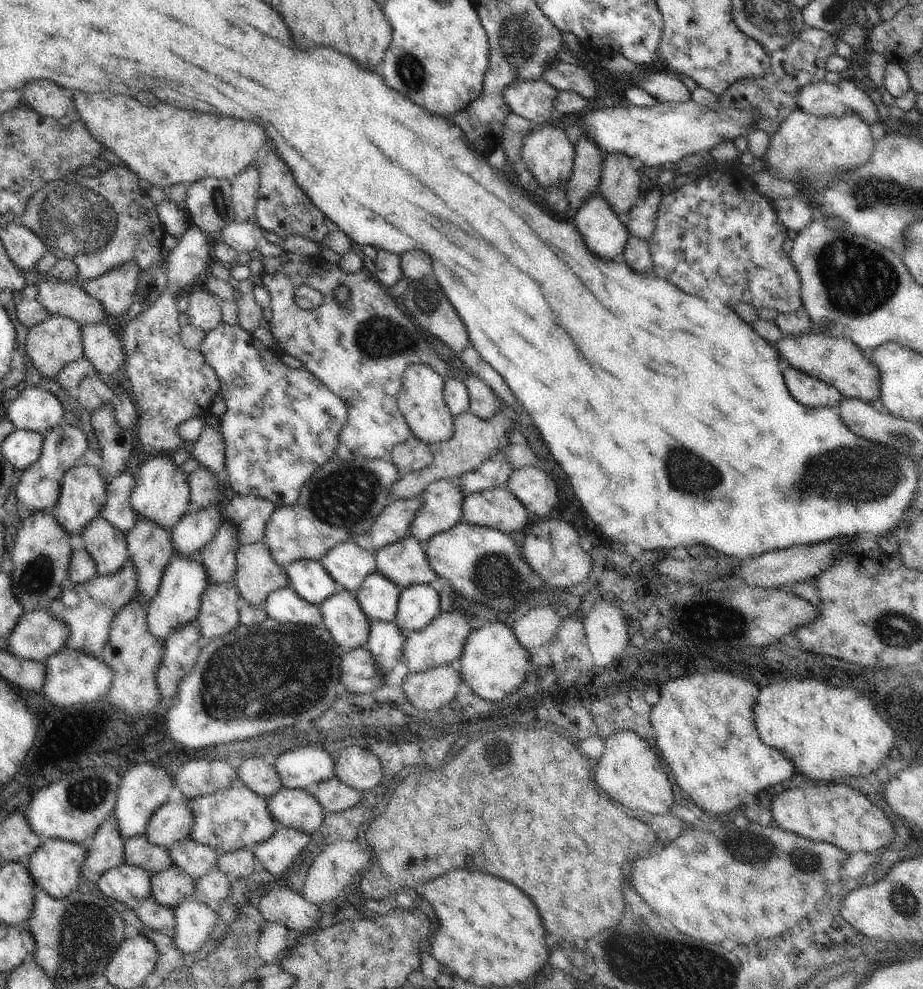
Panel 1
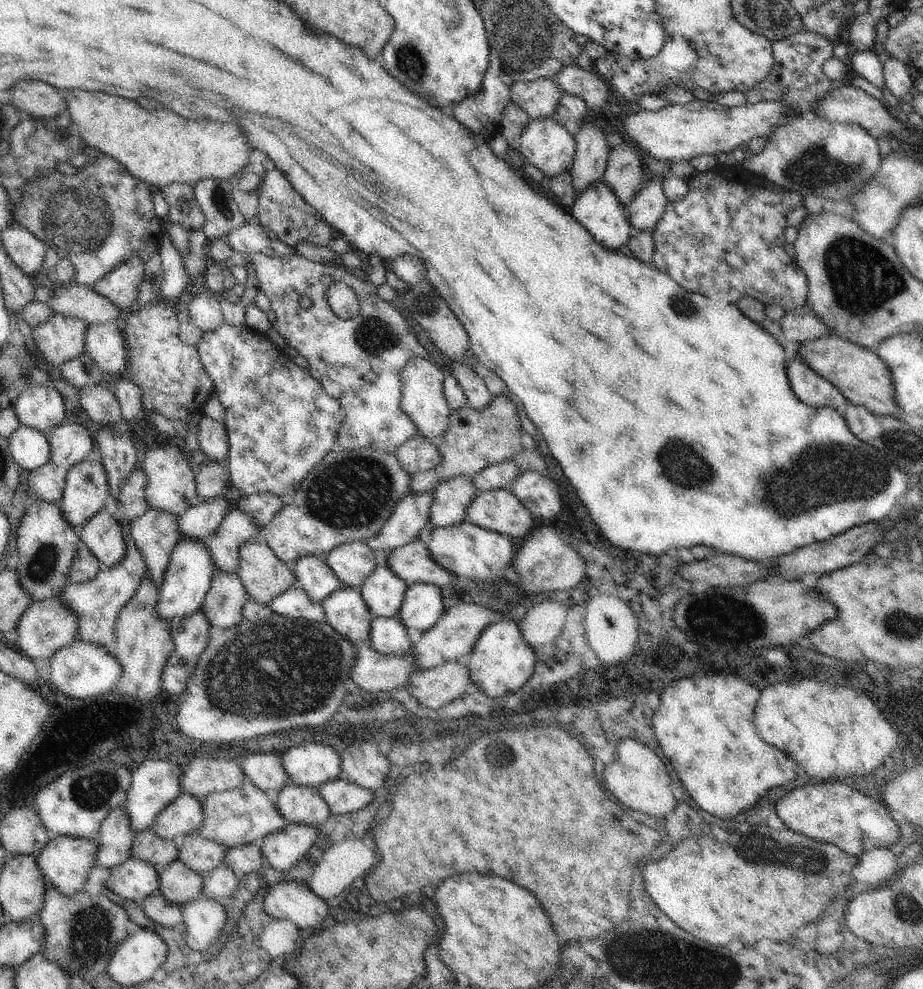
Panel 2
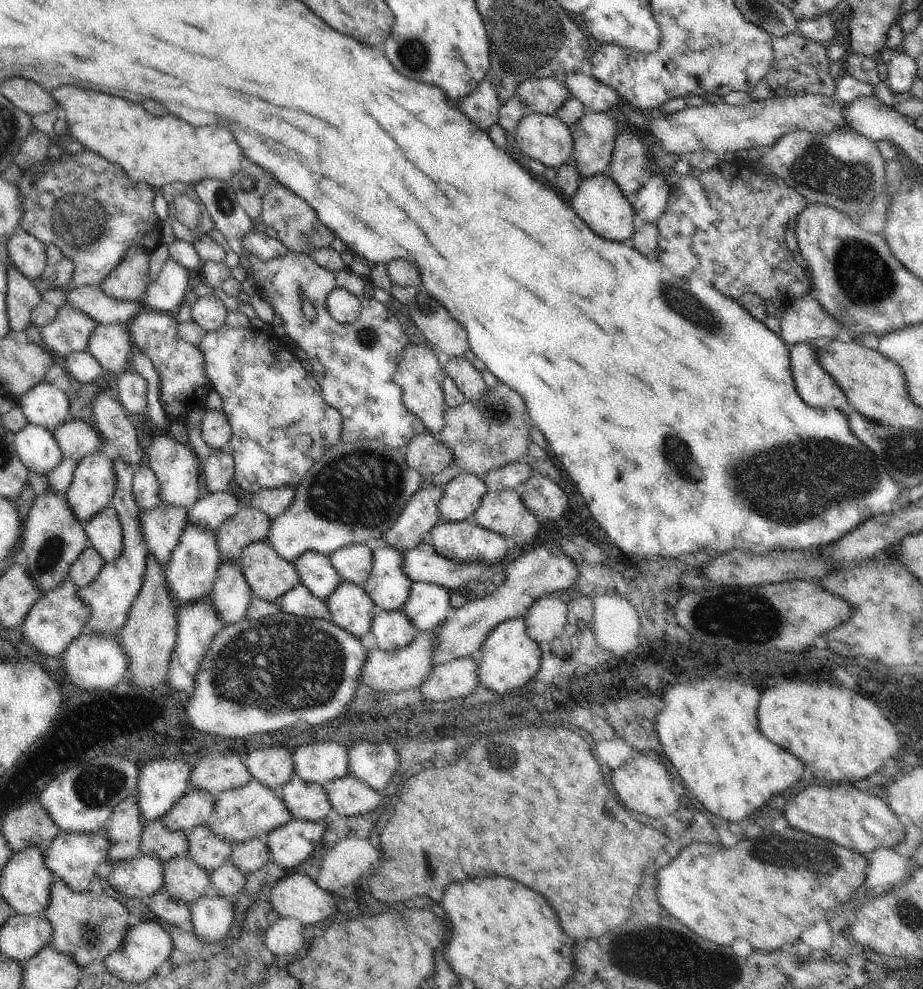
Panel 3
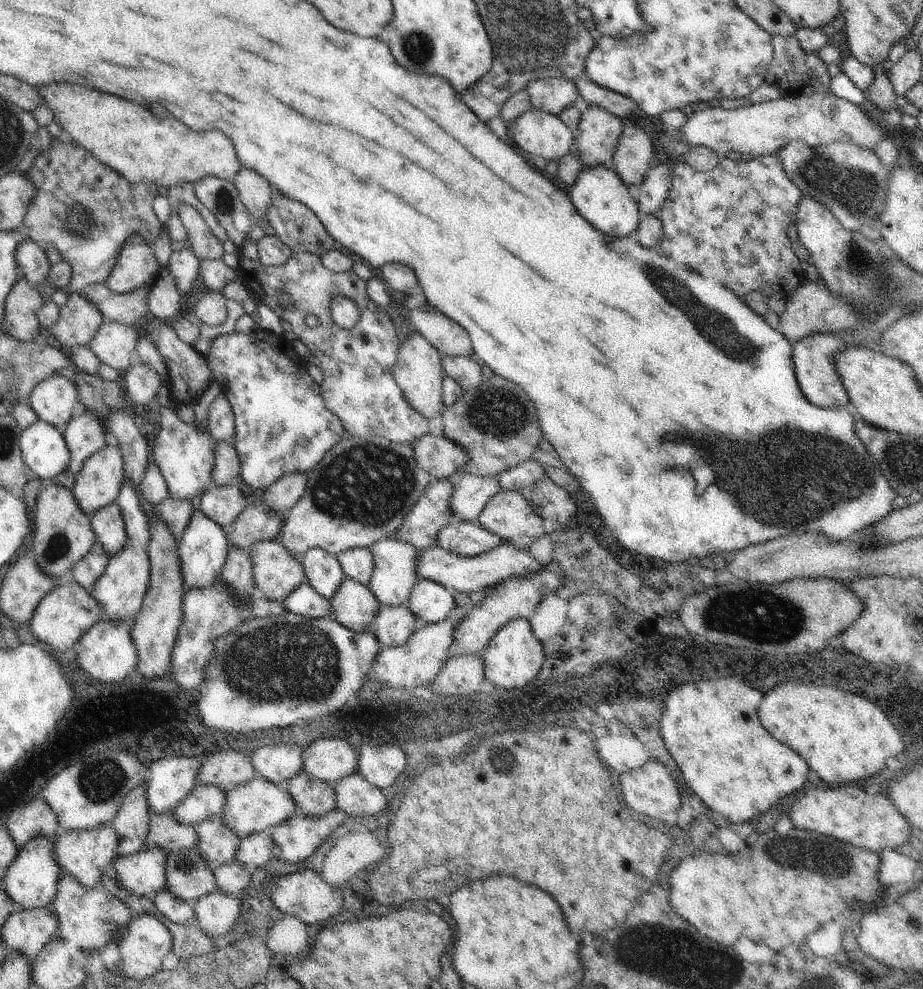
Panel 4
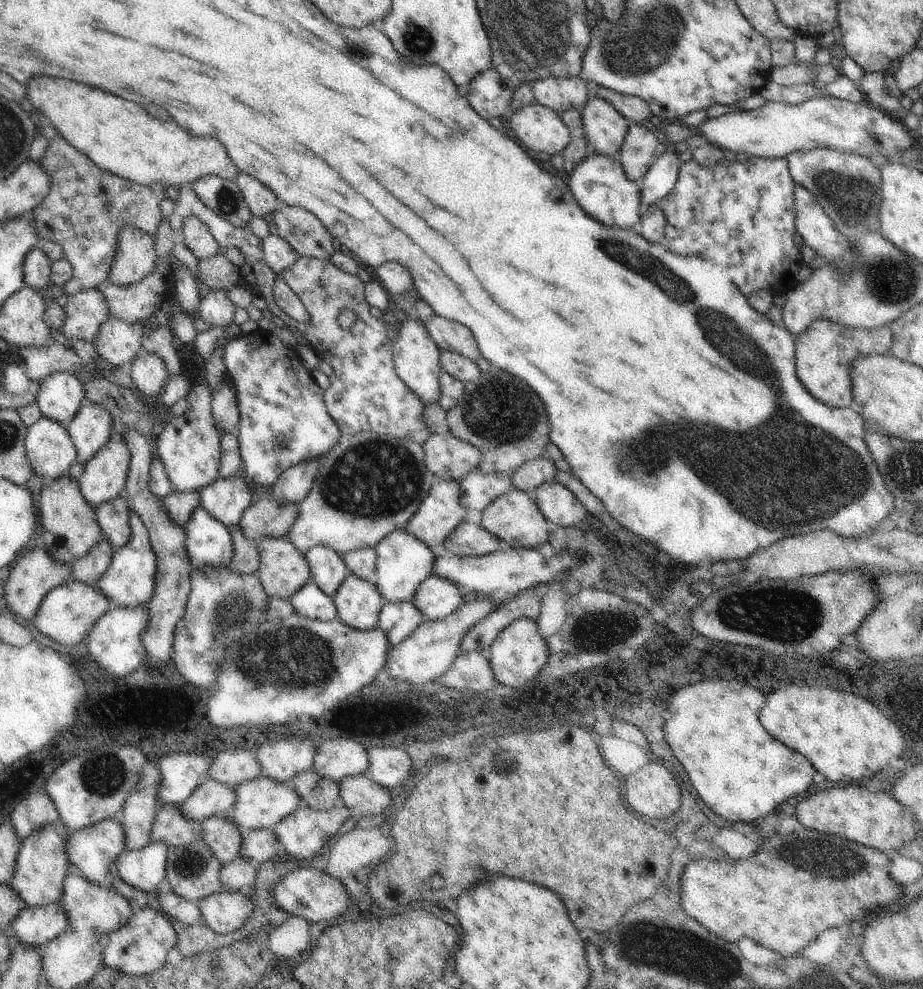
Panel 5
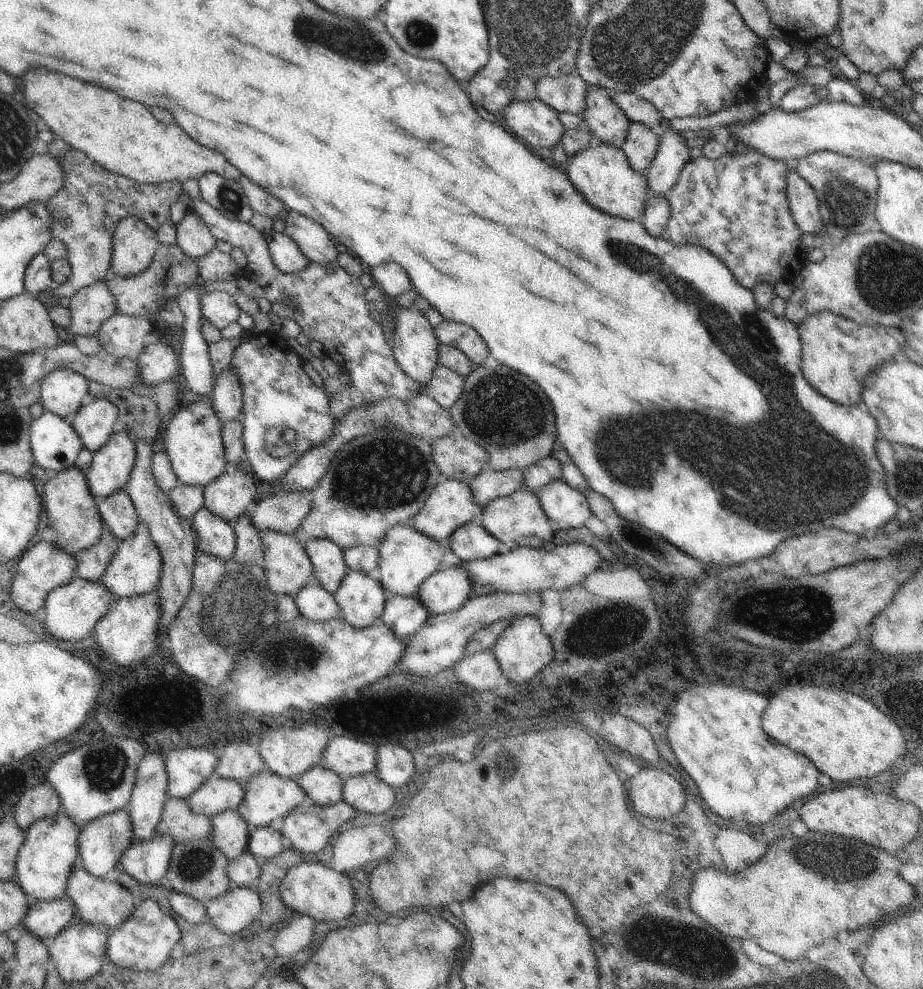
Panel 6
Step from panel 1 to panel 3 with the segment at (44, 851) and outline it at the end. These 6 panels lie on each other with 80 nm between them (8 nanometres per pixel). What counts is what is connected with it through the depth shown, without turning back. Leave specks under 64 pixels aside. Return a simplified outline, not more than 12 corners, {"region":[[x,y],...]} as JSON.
{"region":[[62,833],[45,851],[55,880],[88,891],[109,834]]}

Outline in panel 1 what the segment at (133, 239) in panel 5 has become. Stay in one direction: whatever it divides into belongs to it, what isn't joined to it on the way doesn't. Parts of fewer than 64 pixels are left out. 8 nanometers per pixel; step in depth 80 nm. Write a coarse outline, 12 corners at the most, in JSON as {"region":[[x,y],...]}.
{"region":[[129,260],[84,282],[104,314],[124,315],[140,267]]}

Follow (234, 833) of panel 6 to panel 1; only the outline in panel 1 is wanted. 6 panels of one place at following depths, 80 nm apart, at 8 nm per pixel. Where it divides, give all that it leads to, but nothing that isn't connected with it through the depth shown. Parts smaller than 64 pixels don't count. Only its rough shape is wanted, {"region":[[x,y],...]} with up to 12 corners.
{"region":[[190,836],[169,853],[194,880],[216,867],[216,848]]}

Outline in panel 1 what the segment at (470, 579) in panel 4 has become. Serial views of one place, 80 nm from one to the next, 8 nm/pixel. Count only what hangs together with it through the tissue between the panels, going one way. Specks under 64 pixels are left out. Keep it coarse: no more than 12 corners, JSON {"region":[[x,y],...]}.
{"region":[[404,537],[381,548],[376,571],[401,589],[439,578],[424,544]]}

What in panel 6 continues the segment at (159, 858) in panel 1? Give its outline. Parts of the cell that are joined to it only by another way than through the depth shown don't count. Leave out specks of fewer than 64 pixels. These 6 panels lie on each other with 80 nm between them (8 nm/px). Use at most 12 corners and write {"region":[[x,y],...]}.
{"region":[[169,798],[155,832],[175,844],[212,834],[189,799]]}

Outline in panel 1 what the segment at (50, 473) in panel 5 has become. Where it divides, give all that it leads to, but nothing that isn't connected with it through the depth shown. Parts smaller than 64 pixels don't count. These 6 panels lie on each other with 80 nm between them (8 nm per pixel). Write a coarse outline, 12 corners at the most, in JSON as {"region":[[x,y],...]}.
{"region":[[16,429],[1,444],[15,470],[42,454],[44,435]]}

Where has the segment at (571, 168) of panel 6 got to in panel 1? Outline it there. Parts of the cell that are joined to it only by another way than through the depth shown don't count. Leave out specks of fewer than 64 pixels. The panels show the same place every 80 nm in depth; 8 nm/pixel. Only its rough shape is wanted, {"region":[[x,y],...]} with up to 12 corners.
{"region":[[599,190],[572,220],[594,254],[621,259],[631,234]]}

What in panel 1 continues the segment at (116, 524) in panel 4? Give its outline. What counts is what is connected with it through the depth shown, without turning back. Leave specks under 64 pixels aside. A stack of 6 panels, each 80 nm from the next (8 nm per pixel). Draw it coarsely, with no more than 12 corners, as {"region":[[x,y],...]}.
{"region":[[102,514],[80,535],[98,576],[129,559],[126,534]]}

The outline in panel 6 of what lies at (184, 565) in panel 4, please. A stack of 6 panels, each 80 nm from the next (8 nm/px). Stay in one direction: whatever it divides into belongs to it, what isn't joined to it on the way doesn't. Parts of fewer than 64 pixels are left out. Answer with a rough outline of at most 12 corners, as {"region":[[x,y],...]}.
{"region":[[205,506],[192,518],[196,553],[234,558],[234,524]]}

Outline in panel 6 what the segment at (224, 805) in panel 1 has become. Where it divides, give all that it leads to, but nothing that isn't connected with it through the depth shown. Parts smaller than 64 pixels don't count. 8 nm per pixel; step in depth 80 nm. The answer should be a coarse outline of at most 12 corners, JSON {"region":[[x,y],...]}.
{"region":[[266,770],[236,809],[250,828],[284,818],[307,796]]}

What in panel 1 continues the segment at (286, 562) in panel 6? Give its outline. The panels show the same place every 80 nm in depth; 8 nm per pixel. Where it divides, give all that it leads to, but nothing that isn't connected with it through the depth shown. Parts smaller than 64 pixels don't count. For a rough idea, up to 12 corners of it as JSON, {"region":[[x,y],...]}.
{"region":[[262,542],[236,553],[232,580],[242,599],[262,606],[288,586],[286,571]]}

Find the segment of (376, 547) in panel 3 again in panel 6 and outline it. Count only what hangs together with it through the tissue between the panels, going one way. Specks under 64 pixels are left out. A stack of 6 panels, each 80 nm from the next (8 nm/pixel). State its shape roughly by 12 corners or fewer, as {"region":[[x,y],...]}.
{"region":[[412,522],[388,530],[375,575],[415,596],[440,571],[444,547]]}

